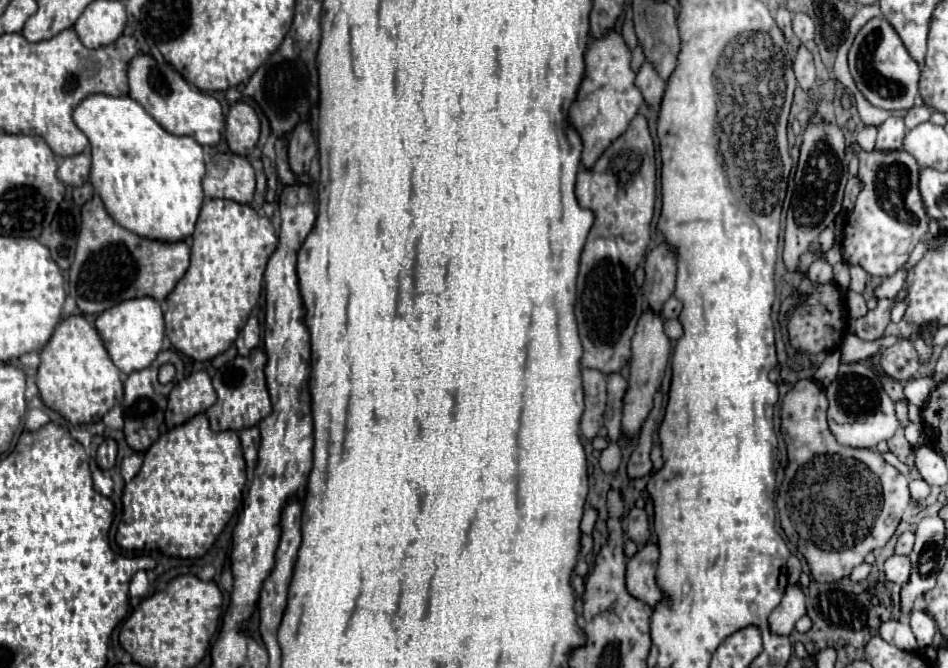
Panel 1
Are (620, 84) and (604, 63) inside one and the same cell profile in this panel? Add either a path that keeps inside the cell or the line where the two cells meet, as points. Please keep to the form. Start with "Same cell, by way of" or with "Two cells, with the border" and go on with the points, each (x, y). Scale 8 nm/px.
Same cell, by way of (610, 63)

